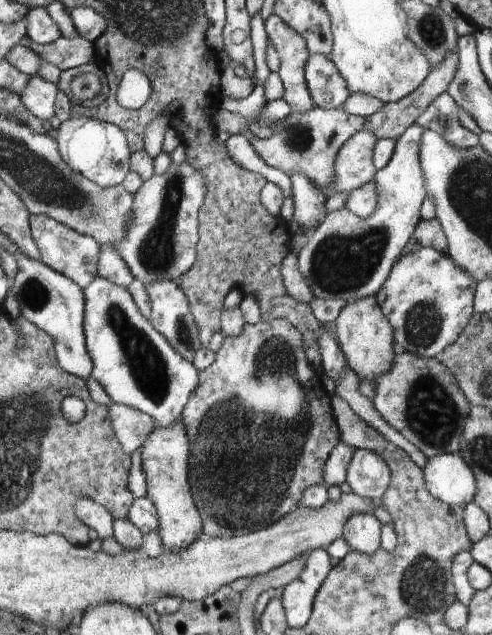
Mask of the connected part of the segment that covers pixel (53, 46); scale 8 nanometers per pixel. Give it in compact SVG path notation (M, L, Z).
M80 35L71 40L60 36L56 41L46 45L38 45L30 40L29 48L34 50L42 60L55 65L62 71L90 64L95 57L93 42Z

